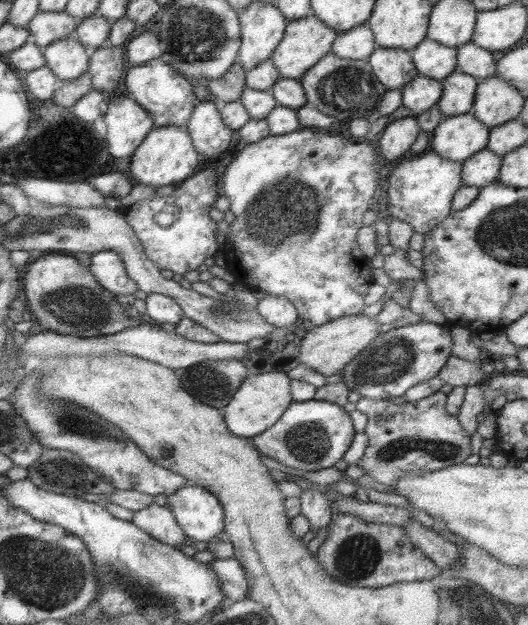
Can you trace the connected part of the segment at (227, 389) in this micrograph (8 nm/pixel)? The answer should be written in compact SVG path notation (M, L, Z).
M239 359L204 361L185 368L181 381L199 401L222 410L248 376L247 366Z

